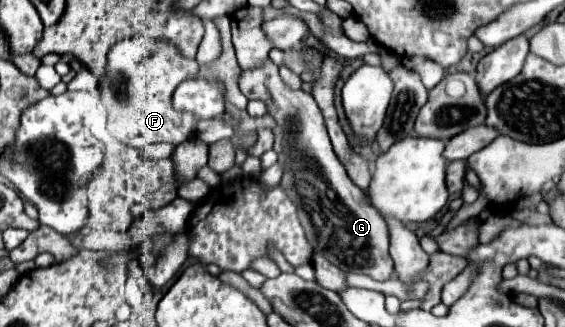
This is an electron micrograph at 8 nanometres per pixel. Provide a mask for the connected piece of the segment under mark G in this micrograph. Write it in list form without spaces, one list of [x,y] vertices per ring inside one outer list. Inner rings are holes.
[[[270,61],[260,69],[242,71],[240,91],[248,99],[266,101],[268,113],[278,123],[274,129],[274,151],[278,153],[278,161],[286,167],[282,187],[298,207],[300,223],[314,251],[324,255],[342,271],[362,273],[376,281],[386,281],[392,273],[386,221],[374,207],[370,207],[366,193],[350,183],[346,169],[334,155],[324,117],[314,97],[302,89],[290,91],[284,87],[278,67]]]

